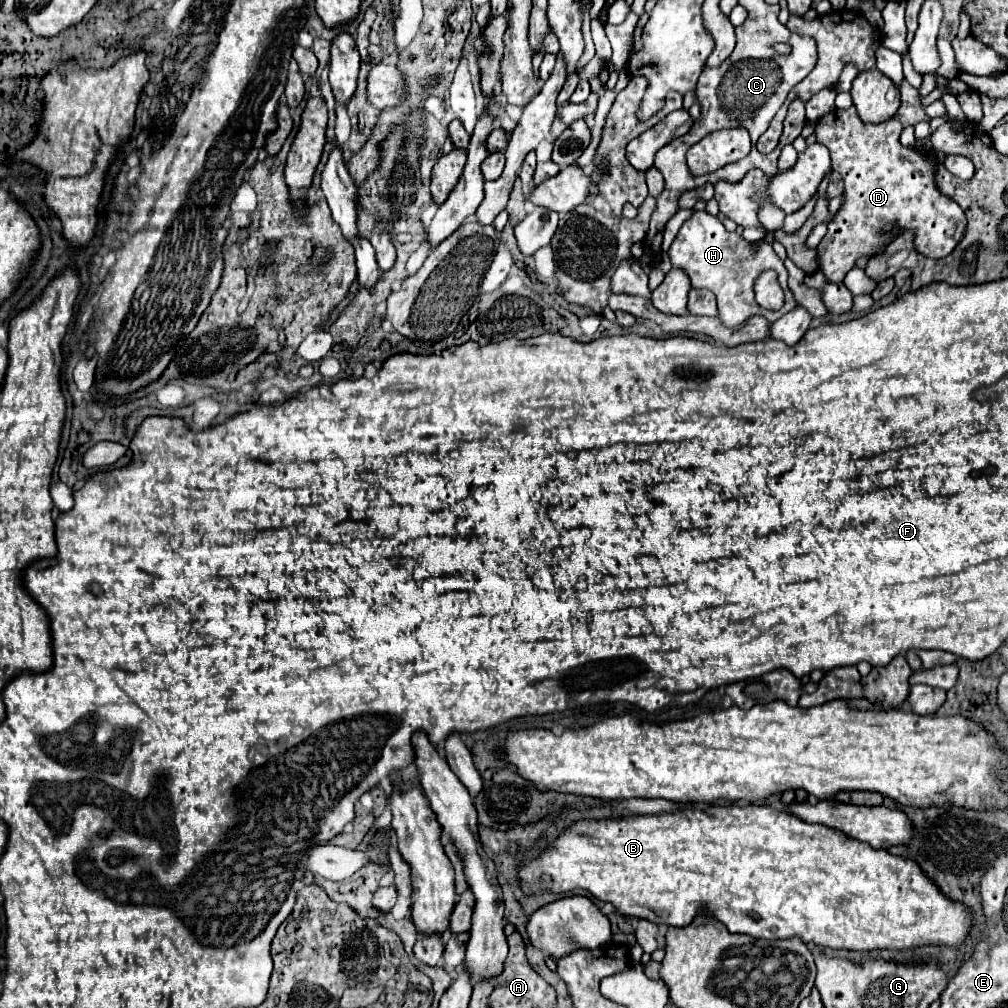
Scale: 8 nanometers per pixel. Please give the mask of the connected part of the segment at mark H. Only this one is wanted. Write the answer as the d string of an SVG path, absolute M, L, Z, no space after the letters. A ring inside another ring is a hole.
M693 211L693 215L681 225L675 241L669 247L669 257L675 267L681 267L687 271L691 285L695 289L705 287L717 295L719 319L727 327L739 327L749 315L755 315L755 313L767 317L769 323L773 323L775 319L779 319L781 315L785 315L787 311L797 307L797 303L787 287L787 269L785 269L783 261L777 257L777 253L773 251L773 247L769 243L761 241L759 249L751 251L751 245L741 235L729 233L725 229L725 225L717 217L709 215L707 211ZM767 269L773 269L779 275L779 285L785 291L785 305L777 311L763 309L755 301L753 285L755 285L757 277Z

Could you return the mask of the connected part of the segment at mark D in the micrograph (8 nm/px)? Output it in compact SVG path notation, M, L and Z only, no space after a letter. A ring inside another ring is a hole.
M849 107L849 111L835 109L817 121L817 141L829 149L833 171L837 171L845 183L841 195L843 205L817 247L819 269L829 282L843 282L859 258L881 255L885 245L905 231L913 231L915 249L931 259L947 257L957 245L955 231L959 231L957 235L965 231L967 219L963 209L935 187L937 159L933 159L929 151L901 145L901 131L903 125L899 119L877 125L861 123L855 107ZM885 223L893 223L893 229L887 233L881 231Z

